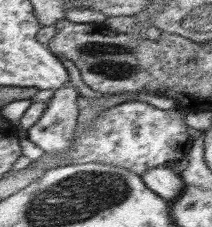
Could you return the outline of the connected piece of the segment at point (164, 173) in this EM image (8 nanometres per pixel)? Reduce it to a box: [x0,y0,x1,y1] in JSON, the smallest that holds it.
[142,166,186,202]

